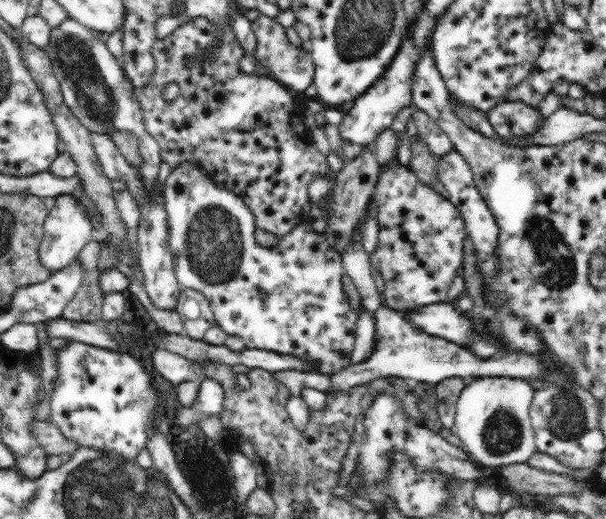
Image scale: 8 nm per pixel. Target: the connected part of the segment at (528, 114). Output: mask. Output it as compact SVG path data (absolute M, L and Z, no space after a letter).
M501 101L487 112L496 139L532 136L542 125L544 116L540 109L526 105L524 101Z

